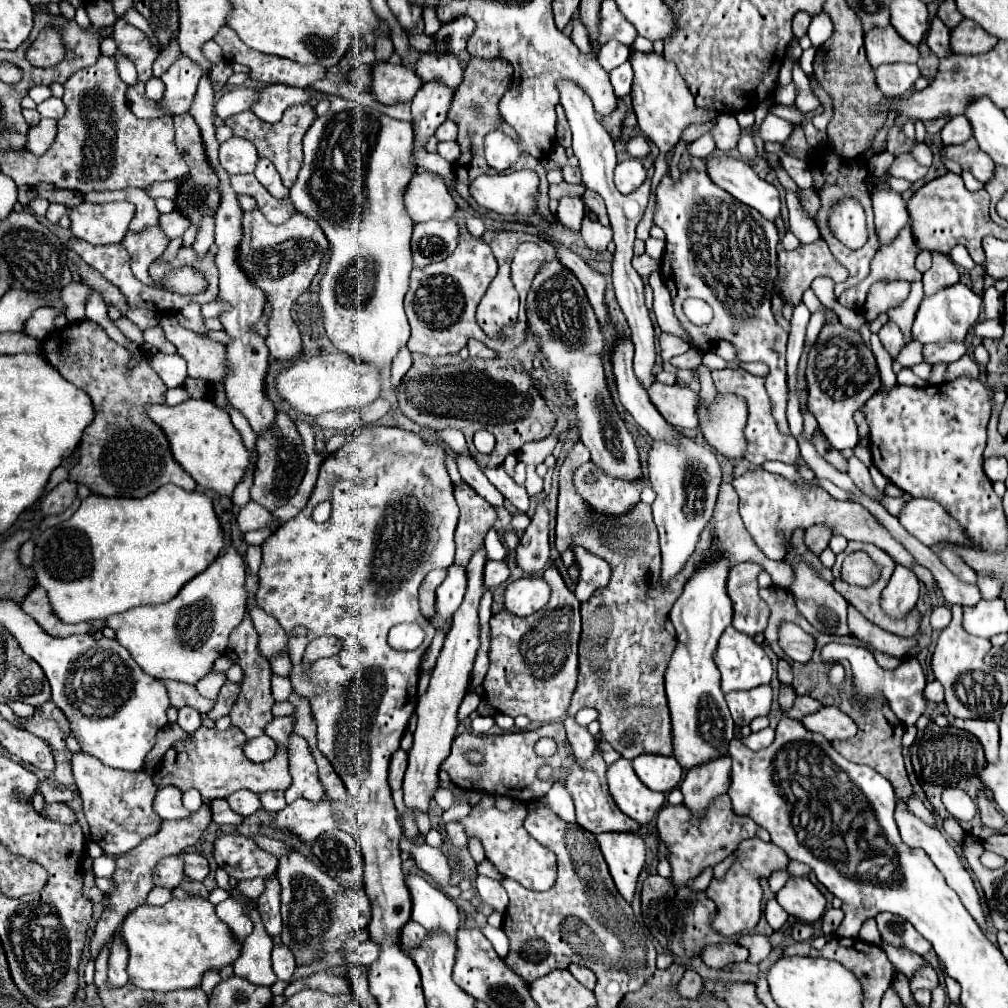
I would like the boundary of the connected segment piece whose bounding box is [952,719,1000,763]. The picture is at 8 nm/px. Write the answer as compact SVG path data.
M954 719L952 721L954 727L958 729L964 729L964 731L970 731L972 735L978 735L984 751L986 751L986 759L990 763L996 763L998 761L998 725L994 721L974 721L974 719Z

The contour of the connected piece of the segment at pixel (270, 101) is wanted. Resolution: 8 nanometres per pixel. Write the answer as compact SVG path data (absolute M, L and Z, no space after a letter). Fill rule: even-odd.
M268 85L262 89L260 101L252 105L252 111L266 123L278 123L284 111L292 105L316 105L318 99L314 93L316 91L312 89L298 89L290 85Z

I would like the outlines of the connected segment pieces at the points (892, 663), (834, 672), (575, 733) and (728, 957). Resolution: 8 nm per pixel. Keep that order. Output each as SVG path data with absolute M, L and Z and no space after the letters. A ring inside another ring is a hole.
M874 649L874 657L876 657L878 665L884 667L884 669L894 669L894 667L900 663L900 659L896 659L896 657L892 657L892 655L886 655L886 653L880 653L880 651L876 651L876 649Z
M834 663L834 665L830 665L828 667L828 679L830 679L830 683L832 685L840 685L840 683L844 683L844 679L846 679L846 673L844 673L844 667L840 665L840 663Z
M566 717L564 719L564 727L566 727L566 735L568 735L568 741L572 745L574 755L580 761L586 761L594 753L594 749L596 749L596 739L590 735L588 727L578 725L574 717Z
M718 943L718 945L708 945L706 951L702 953L702 961L712 967L712 969L722 969L732 963L740 963L748 959L748 949L740 947L736 943Z

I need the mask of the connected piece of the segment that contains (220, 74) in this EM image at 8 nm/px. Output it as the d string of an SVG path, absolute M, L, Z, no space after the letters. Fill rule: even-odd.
M220 61L220 63L216 63L214 67L212 67L212 71L208 73L208 77L210 77L210 81L214 81L214 83L226 83L228 81L228 77L232 75L232 67L226 63L226 61Z

